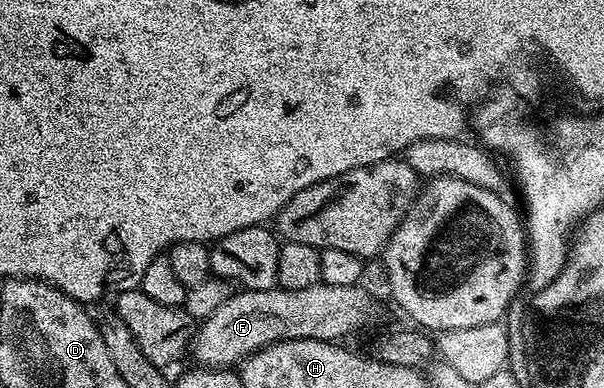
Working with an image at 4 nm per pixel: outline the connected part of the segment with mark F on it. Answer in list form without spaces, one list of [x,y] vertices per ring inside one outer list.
[[[317,283],[302,287],[302,291],[277,287],[233,292],[214,315],[199,322],[190,346],[191,356],[196,356],[197,366],[228,369],[239,366],[245,357],[251,357],[276,341],[318,339],[339,342],[344,339],[340,337],[362,328],[376,313],[376,301],[364,288],[363,284],[334,287]]]

